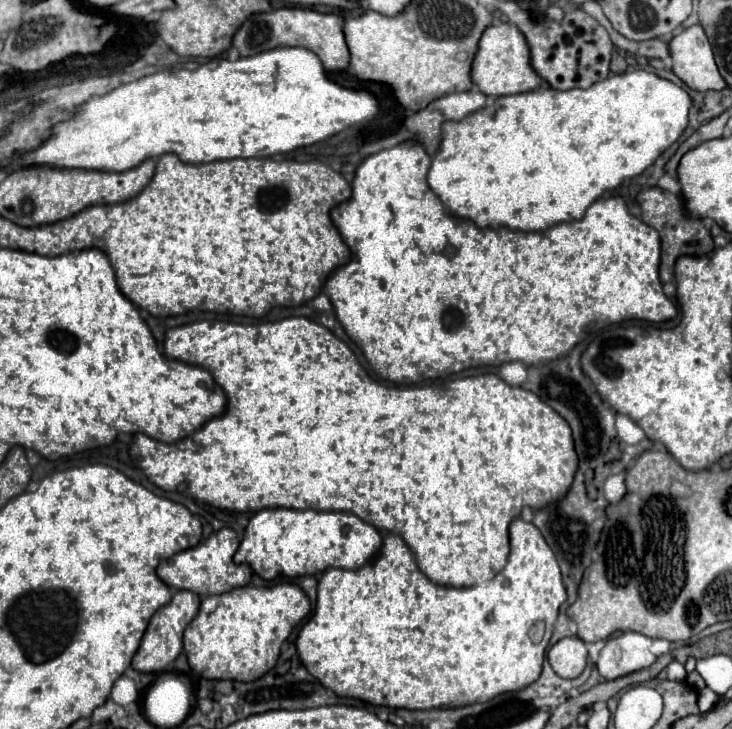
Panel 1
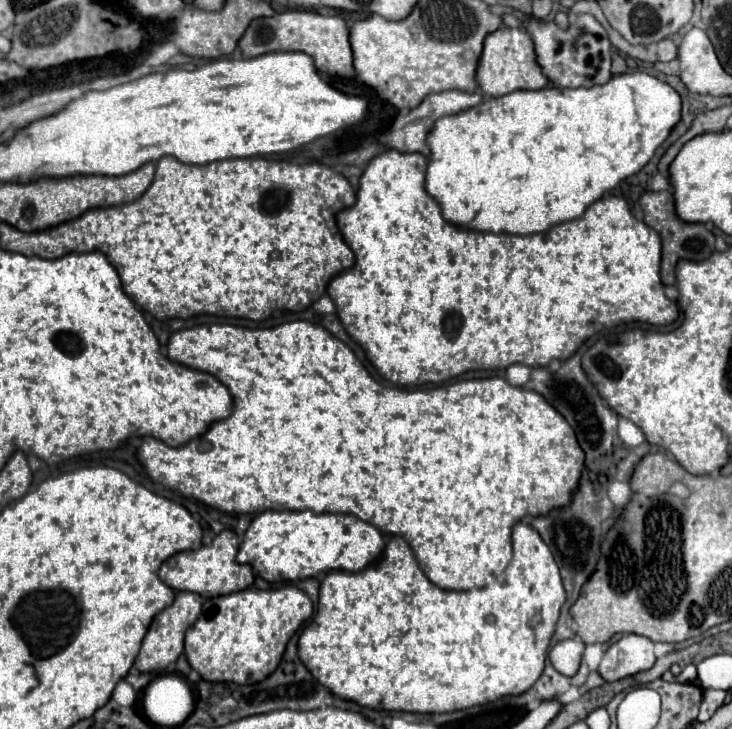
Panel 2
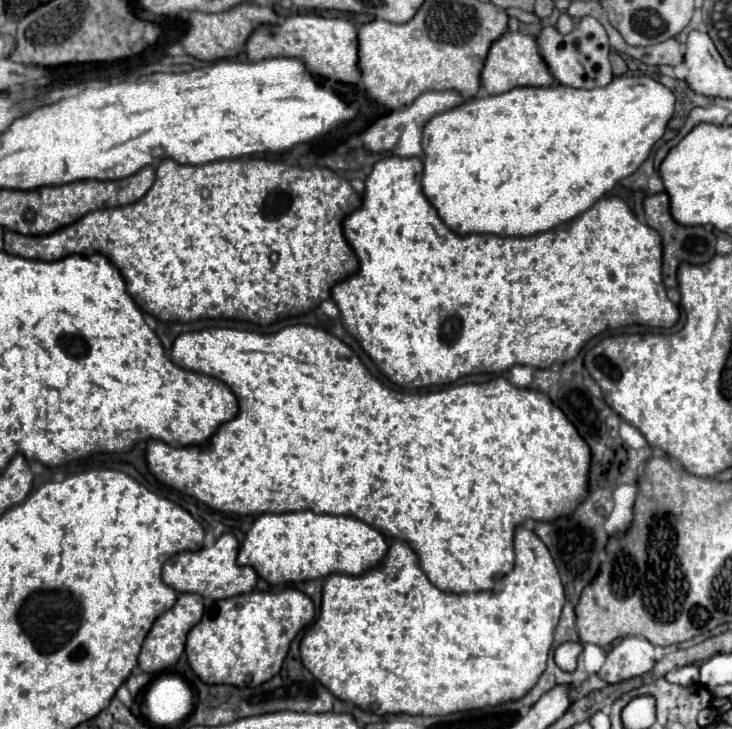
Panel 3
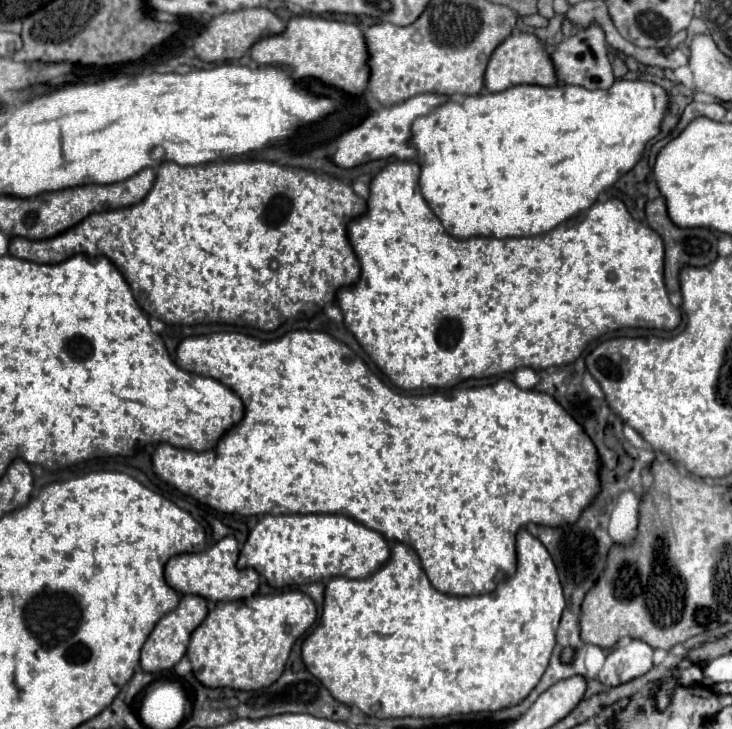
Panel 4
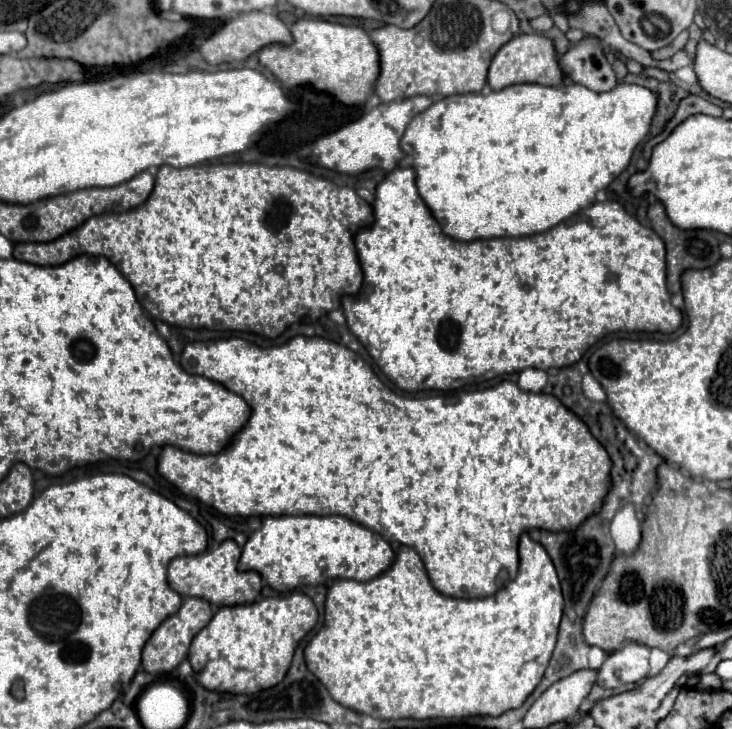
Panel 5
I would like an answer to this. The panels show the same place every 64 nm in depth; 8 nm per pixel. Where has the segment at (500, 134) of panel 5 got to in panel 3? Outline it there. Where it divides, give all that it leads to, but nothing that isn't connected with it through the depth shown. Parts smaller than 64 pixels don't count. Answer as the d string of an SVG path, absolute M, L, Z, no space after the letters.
M618 76L604 88L520 86L504 94L472 98L424 124L422 190L456 234L532 236L580 216L604 192L648 158L674 114L674 94L650 76Z

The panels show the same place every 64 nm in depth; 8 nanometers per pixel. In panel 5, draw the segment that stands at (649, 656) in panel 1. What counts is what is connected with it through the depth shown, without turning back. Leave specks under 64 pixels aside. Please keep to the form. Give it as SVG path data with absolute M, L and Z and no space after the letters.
M628 642L616 652L608 654L606 662L598 670L596 684L602 688L616 690L624 684L636 684L642 678L650 676L648 668L648 656L652 654L654 648L638 644L638 642Z

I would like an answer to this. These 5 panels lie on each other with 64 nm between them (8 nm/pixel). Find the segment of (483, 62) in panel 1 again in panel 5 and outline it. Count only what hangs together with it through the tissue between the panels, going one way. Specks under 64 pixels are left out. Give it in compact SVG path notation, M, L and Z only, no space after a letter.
M516 34L508 44L504 44L494 56L488 70L488 86L492 90L500 90L512 84L536 82L544 86L560 86L564 80L564 70L558 62L558 54L554 42L540 34Z

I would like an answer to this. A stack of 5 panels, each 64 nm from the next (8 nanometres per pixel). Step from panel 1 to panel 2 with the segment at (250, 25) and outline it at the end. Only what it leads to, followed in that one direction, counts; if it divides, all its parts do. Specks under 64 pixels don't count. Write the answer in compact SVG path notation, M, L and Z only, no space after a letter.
M288 10L274 18L254 20L240 40L240 50L244 58L256 58L268 52L290 52L298 50L312 56L316 70L330 76L354 78L352 66L352 46L350 46L350 26L340 16L322 16L308 10Z

